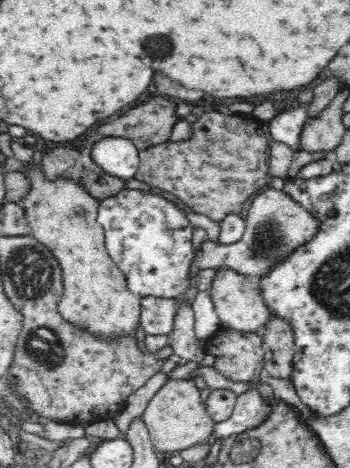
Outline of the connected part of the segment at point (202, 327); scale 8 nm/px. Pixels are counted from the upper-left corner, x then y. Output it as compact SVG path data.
M199 291L192 301L194 328L197 340L206 343L219 329L224 327L219 319L209 291Z

